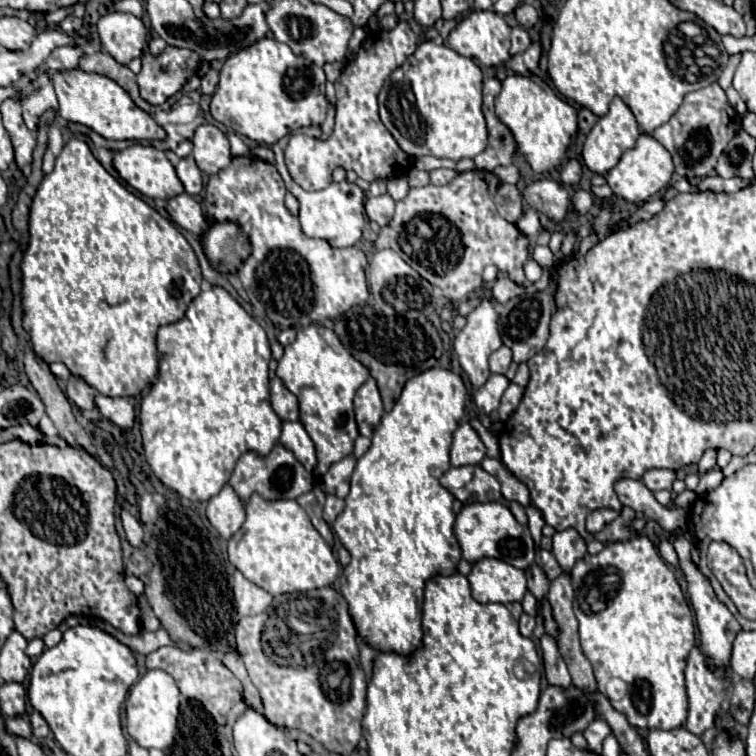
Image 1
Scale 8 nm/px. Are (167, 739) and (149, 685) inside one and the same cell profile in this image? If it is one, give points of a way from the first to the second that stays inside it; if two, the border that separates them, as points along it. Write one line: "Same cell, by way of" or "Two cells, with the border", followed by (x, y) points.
Same cell, by way of (154, 706)

